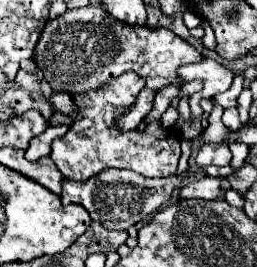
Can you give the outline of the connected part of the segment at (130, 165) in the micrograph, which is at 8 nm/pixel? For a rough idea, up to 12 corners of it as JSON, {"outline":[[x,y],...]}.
{"outline":[[123,73],[73,97],[79,113],[51,159],[65,179],[107,167],[177,171],[173,129],[121,133],[117,115],[145,81]]}

